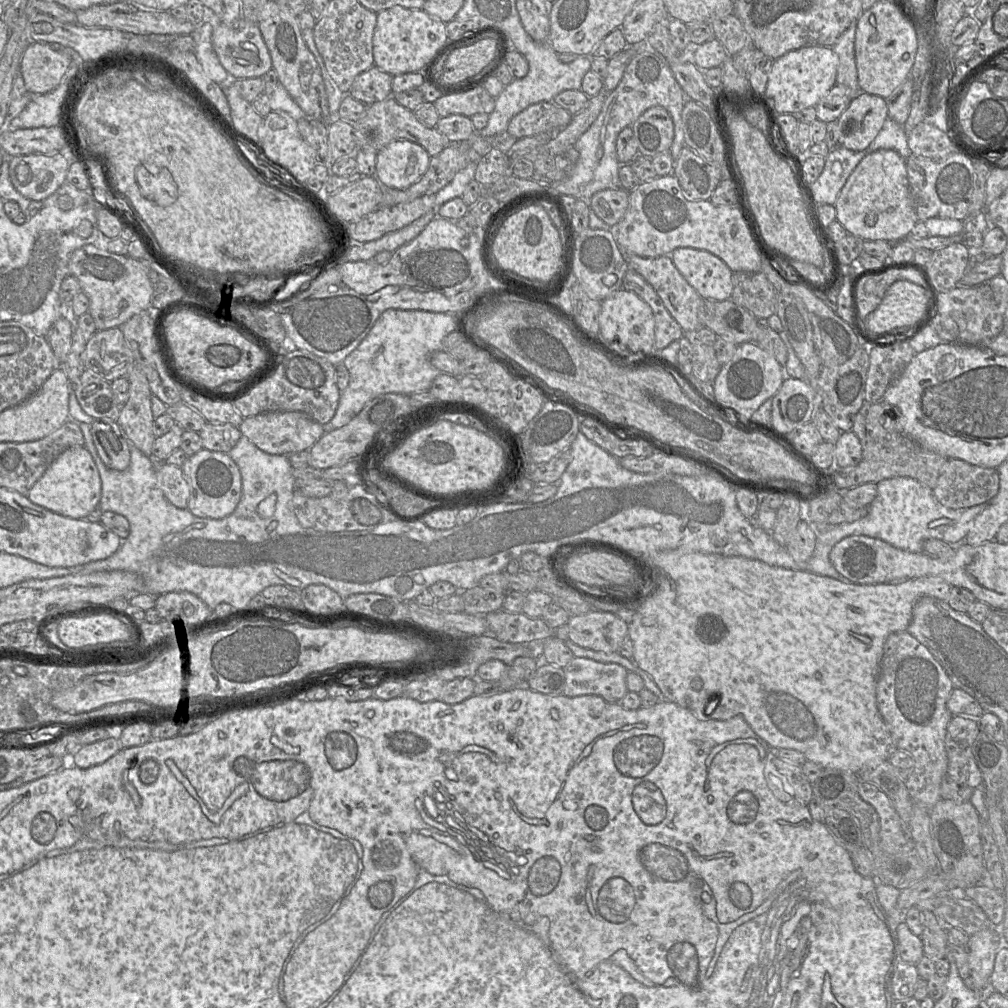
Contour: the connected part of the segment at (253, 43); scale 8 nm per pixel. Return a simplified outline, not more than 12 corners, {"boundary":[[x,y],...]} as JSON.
{"boundary":[[217,22],[212,44],[234,78],[263,77],[271,56],[258,23]]}

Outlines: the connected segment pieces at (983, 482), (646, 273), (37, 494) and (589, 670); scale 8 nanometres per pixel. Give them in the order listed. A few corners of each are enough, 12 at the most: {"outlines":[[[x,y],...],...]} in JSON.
{"outlines":[[[947,459],[932,491],[945,507],[989,501],[997,469]],[[626,255],[685,333],[700,327],[703,298],[670,255]],[[84,446],[63,451],[29,490],[31,502],[86,519],[101,498]],[[574,657],[563,669],[565,696],[620,702],[628,671]]]}

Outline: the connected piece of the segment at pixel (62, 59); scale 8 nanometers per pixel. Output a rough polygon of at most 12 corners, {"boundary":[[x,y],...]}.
{"boundary":[[29,43],[19,68],[33,94],[54,90],[73,49]]}

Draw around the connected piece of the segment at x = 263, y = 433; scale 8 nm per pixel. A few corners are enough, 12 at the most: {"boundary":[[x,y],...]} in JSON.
{"boundary":[[300,411],[244,418],[244,437],[268,454],[310,449],[323,425]]}

